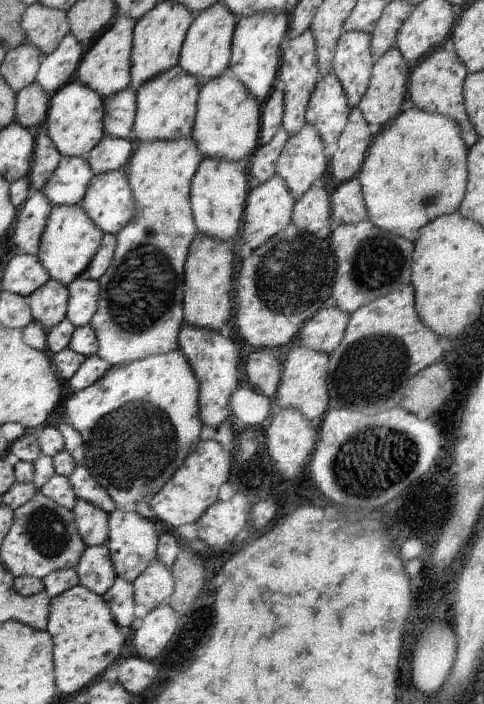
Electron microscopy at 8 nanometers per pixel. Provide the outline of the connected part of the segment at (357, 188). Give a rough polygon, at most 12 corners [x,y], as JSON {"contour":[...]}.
{"contour":[[358,176],[333,194],[329,229],[367,220],[368,207]]}

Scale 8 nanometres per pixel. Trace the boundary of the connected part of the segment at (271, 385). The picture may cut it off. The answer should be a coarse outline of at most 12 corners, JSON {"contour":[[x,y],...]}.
{"contour":[[271,351],[247,360],[245,379],[275,400],[283,374]]}

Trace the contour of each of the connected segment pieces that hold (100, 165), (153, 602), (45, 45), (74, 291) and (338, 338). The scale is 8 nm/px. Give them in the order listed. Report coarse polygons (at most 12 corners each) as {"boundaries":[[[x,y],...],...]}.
{"boundaries":[[[105,135],[87,159],[96,175],[127,167],[134,138]],[[153,560],[133,583],[136,604],[150,611],[176,592],[172,569]],[[36,2],[22,28],[43,55],[72,32],[68,14]],[[85,276],[68,286],[68,319],[88,325],[98,311],[100,281]],[[321,308],[304,322],[297,342],[331,356],[350,314]]]}

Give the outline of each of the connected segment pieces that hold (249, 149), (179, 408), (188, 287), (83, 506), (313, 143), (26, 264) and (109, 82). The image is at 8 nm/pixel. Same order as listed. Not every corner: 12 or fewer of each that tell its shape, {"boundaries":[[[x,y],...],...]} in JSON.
{"boundaries":[[[229,67],[202,84],[192,137],[205,158],[249,161],[262,110]],[[175,351],[64,402],[119,505],[161,492],[201,441],[200,382]],[[201,232],[184,274],[184,318],[223,330],[235,256]],[[78,498],[73,514],[89,547],[106,544],[110,514]],[[318,130],[292,135],[277,165],[299,200],[327,172]],[[19,252],[2,288],[30,297],[52,276],[37,255]],[[134,18],[87,45],[76,79],[103,98],[131,86]]]}

